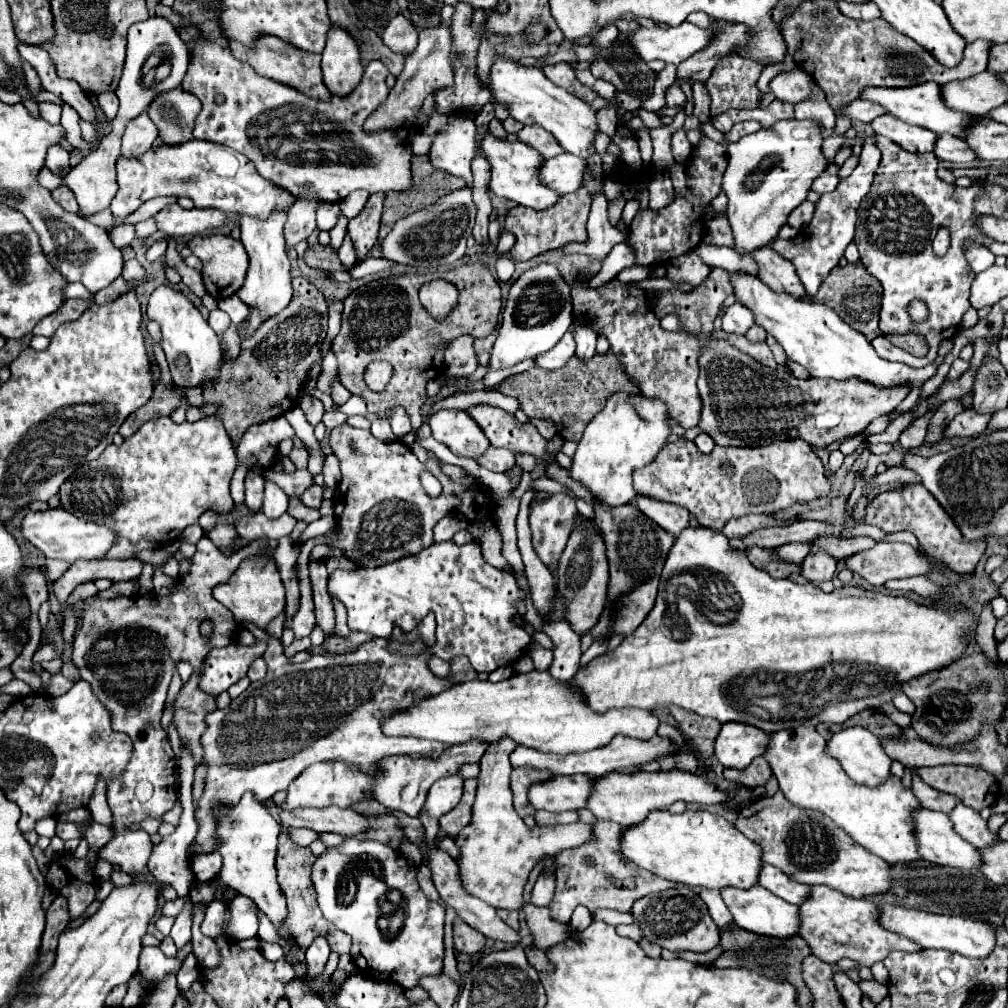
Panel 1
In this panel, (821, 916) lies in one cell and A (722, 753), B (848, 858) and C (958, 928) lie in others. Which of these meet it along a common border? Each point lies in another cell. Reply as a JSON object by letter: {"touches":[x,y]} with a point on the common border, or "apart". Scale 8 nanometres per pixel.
{"A":"apart","B":{"touches":[838,890]},"C":{"touches":[895,931]}}

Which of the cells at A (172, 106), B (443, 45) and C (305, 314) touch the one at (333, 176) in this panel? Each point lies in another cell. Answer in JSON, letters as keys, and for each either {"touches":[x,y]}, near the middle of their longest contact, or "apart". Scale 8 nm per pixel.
{"A":{"touches":[200,108]},"B":{"touches":[374,113]},"C":"apart"}

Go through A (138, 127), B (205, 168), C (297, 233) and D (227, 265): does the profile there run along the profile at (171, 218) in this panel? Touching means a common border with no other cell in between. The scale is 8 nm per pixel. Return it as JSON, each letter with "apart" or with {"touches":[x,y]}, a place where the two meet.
{"A":"apart","B":{"touches":[210,207]},"C":"apart","D":{"touches":[200,235]}}

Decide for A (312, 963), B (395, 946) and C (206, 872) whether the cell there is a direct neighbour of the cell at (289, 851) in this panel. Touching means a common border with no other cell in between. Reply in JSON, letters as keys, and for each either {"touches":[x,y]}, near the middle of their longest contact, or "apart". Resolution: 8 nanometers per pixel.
{"A":{"touches":[325,940]},"B":{"touches":[322,912]},"C":"apart"}

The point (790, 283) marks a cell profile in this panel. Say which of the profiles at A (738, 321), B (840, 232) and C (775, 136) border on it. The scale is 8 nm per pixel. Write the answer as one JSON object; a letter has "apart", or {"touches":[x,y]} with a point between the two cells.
{"A":"apart","B":{"touches":[792,265]},"C":{"touches":[759,249]}}

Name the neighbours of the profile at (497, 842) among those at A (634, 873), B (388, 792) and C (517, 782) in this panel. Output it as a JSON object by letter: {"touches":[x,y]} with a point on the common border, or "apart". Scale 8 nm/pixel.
{"A":{"touches":[581,845]},"B":{"touches":[482,754]},"C":{"touches":[512,796]}}

